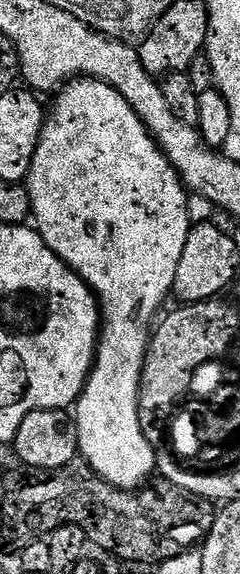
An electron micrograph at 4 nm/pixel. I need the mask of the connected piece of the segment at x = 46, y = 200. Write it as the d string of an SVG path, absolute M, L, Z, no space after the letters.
M74 77L56 94L56 97L57 102L54 103L53 110L51 108L48 110L45 125L41 129L39 147L35 151L35 159L31 163L31 171L27 178L27 188L33 208L31 217L34 222L37 220L35 222L37 232L45 240L47 247L51 247L51 251L55 251L55 255L59 255L59 259L63 259L63 263L67 263L73 269L76 269L80 277L96 293L101 306L102 323L97 339L97 356L93 363L93 369L89 372L89 377L85 381L85 389L78 397L75 406L77 447L83 460L104 481L120 489L136 490L148 482L145 480L148 479L149 472L152 474L157 468L158 450L145 438L139 427L137 396L141 390L141 372L145 366L145 351L149 348L151 330L154 328L155 318L162 312L161 304L164 303L165 296L167 298L170 296L179 267L179 255L183 255L183 246L187 244L187 235L191 228L189 219L190 194L187 192L181 176L178 175L177 168L165 158L157 140L149 134L149 128L141 122L139 115L131 107L131 103L127 103L127 99L123 99L123 95L119 95L119 91L115 91L115 87L111 87L106 81L97 81L94 77Z

